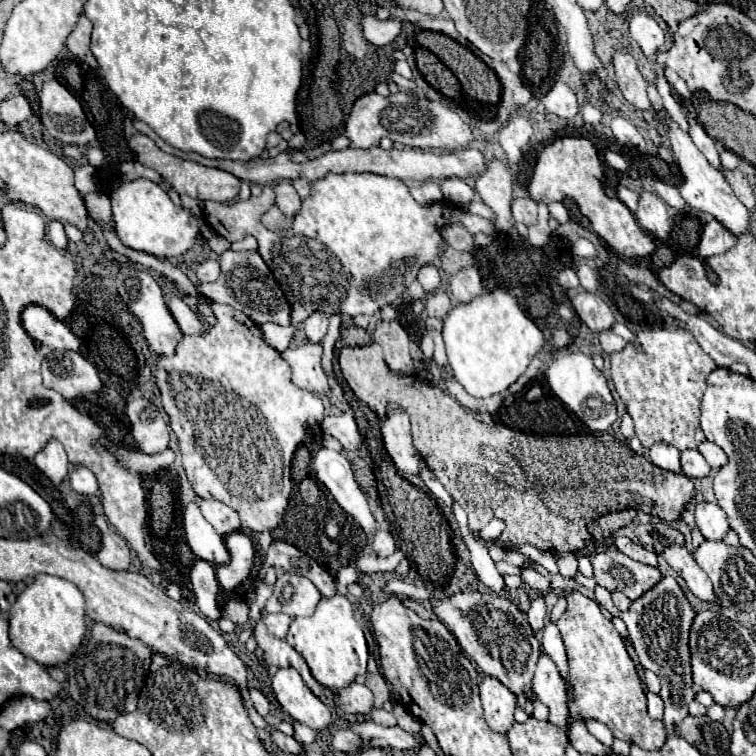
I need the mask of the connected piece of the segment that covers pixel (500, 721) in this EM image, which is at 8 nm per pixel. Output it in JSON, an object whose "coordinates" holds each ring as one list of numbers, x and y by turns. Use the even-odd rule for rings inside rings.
{"coordinates":[[485,675,481,683,481,701,489,727,493,731,507,733,515,723,513,711,517,705,517,697,499,679]]}

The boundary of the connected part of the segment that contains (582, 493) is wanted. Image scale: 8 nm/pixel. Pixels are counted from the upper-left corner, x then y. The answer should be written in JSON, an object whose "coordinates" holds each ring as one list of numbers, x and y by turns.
{"coordinates":[[371,343,367,347,347,347,339,351,339,365,345,381,353,389,353,393,367,403,375,413,385,411,389,401,395,401,403,409,407,409,411,417,411,433,413,445,425,459,427,467,437,475,449,495,461,503,469,517,471,533,479,533,493,517,505,521,505,531,499,537,503,543,513,545,533,545,545,551,567,551,577,553,587,547,587,541,593,541,601,547,601,541,589,535,587,519,601,517,611,511,621,509,641,509,649,515,657,515,667,521,675,521,681,517,685,505,695,495,693,481,683,473,663,471,639,453,635,453,627,443,617,441,609,433,593,435,571,435,571,437,541,437,541,435,525,435,521,431,513,431,505,425,485,425,475,419,469,411,465,411,453,397,449,397,439,387,419,381,415,375,397,377,387,369,383,361,381,347]]}

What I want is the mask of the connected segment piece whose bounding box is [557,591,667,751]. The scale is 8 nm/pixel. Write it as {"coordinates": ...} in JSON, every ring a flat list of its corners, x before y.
{"coordinates":[[579,591,569,593,567,611,557,621,557,627,567,649,569,671,575,683,575,701,569,705,569,721,573,721,577,715,583,719,597,719,605,723,617,739,635,743,649,751,661,749,667,737,665,723,649,717,645,691,635,663,629,657,625,641,613,627,611,619,601,613,599,603]]}

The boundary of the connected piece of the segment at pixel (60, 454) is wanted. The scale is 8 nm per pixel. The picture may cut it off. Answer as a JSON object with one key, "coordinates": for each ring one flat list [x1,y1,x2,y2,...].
{"coordinates":[[49,441,47,447,35,455,33,463,53,481,55,487,59,487,69,475,67,455,57,441]]}

